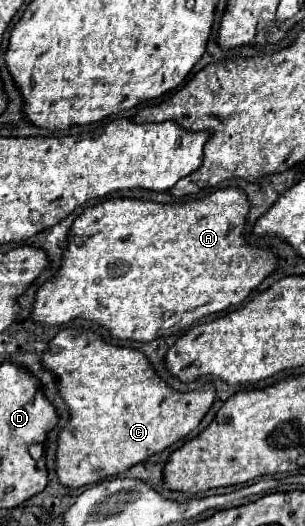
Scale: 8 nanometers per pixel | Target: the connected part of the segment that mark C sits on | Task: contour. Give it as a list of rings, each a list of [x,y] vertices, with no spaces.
[[[62,329],[48,343],[42,361],[52,373],[58,375],[60,393],[70,407],[70,421],[58,437],[56,471],[60,483],[74,489],[102,481],[104,477],[118,475],[130,469],[132,465],[142,463],[150,455],[164,451],[178,439],[186,437],[192,429],[196,429],[216,399],[216,389],[212,383],[206,383],[200,389],[186,393],[174,391],[166,381],[162,381],[154,373],[150,359],[142,351],[112,345],[90,329]]]

